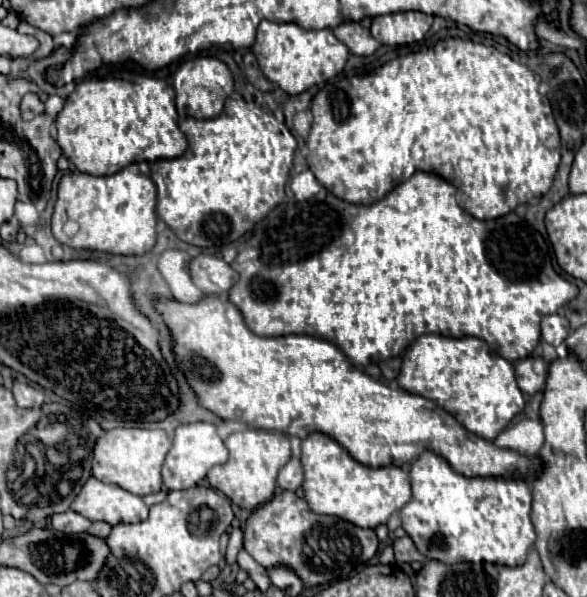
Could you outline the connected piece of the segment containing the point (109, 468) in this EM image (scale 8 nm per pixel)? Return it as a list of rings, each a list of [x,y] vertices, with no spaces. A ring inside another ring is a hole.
[[[114,428],[104,432],[94,446],[92,476],[100,482],[120,486],[136,496],[148,496],[158,492],[162,486],[160,470],[164,458],[172,446],[172,440],[164,430],[144,430],[144,428]]]

